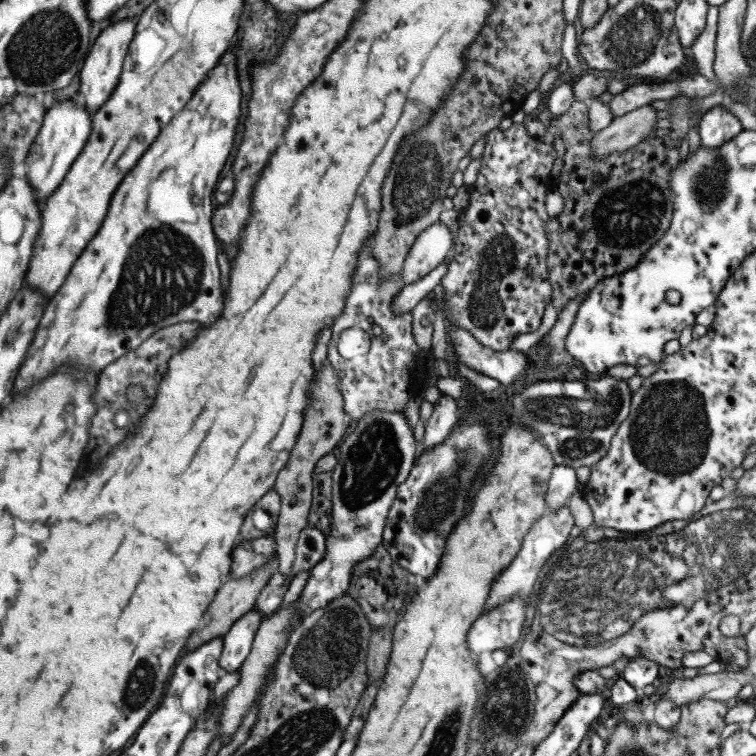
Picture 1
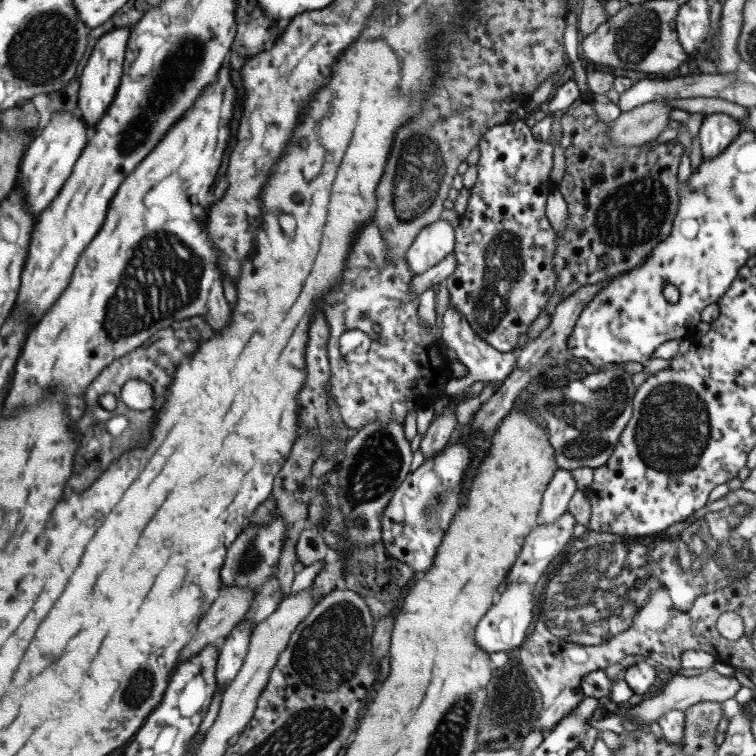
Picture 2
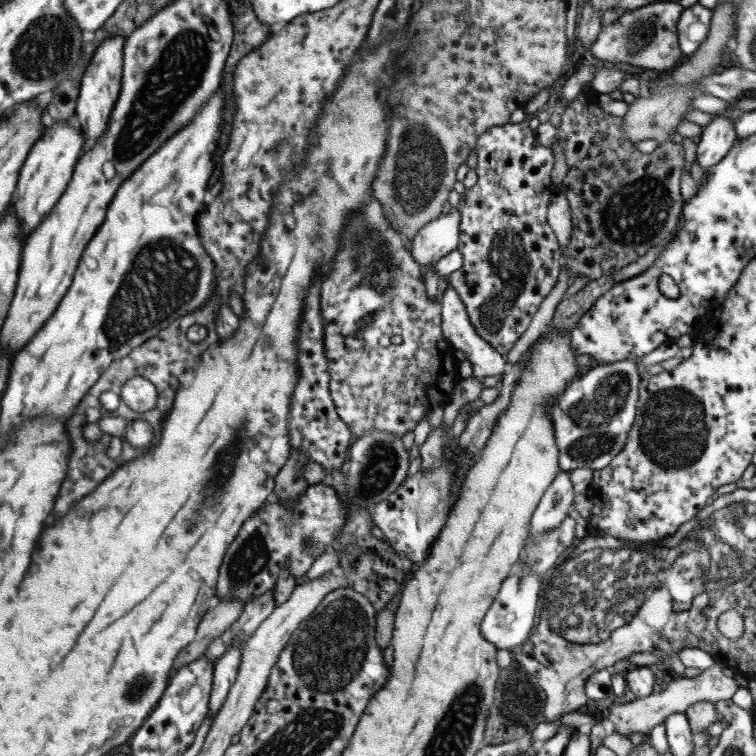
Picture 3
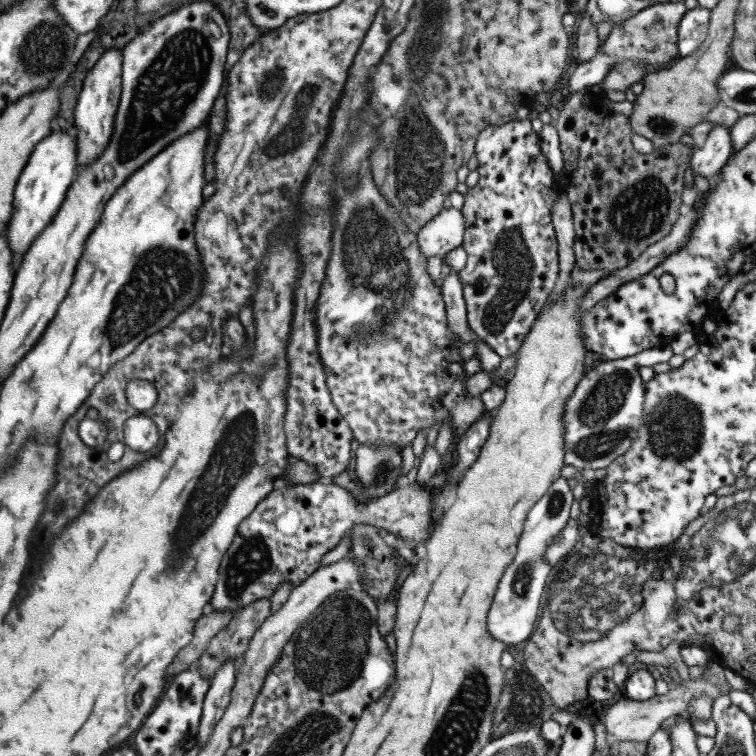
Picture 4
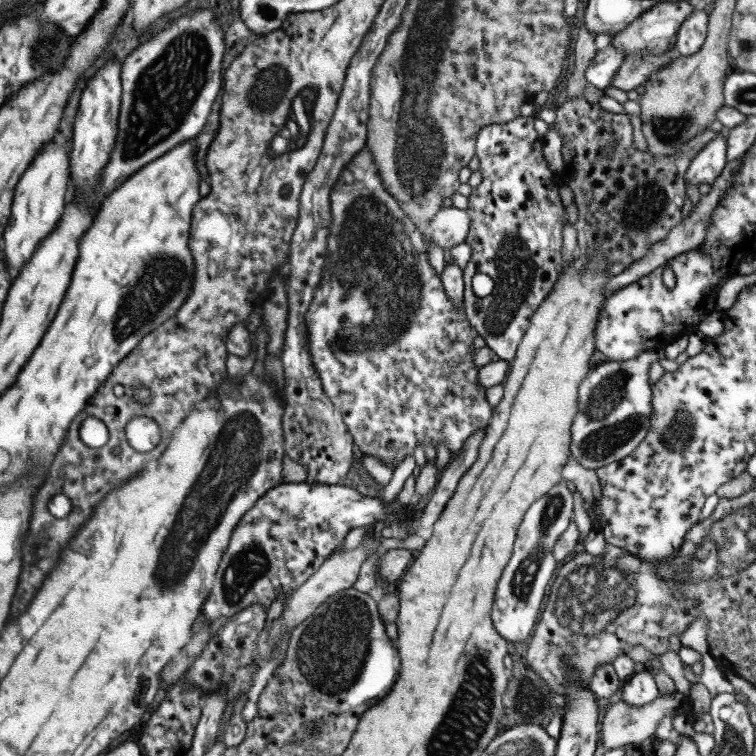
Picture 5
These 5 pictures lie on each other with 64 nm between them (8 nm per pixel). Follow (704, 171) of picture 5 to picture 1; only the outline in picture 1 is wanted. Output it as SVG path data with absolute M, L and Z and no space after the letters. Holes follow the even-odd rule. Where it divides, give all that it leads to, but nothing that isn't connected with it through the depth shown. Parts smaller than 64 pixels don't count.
M715 105L701 115L697 130L700 144L708 149L721 146L742 129L741 123L721 105Z

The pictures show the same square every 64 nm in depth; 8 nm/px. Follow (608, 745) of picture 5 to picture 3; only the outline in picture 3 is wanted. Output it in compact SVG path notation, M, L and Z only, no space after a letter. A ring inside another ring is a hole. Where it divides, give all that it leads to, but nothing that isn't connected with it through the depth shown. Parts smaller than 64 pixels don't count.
M714 663L697 676L690 678L679 676L678 679L673 679L668 682L664 690L658 693L636 698L629 703L611 705L607 718L603 721L609 726L608 732L616 732L624 738L628 738L627 735L630 732L641 732L641 734L644 734L644 738L649 737L648 735L653 726L661 724L669 714L683 713L690 704L700 700L712 703L719 700L729 700L738 687L736 681L723 675Z

